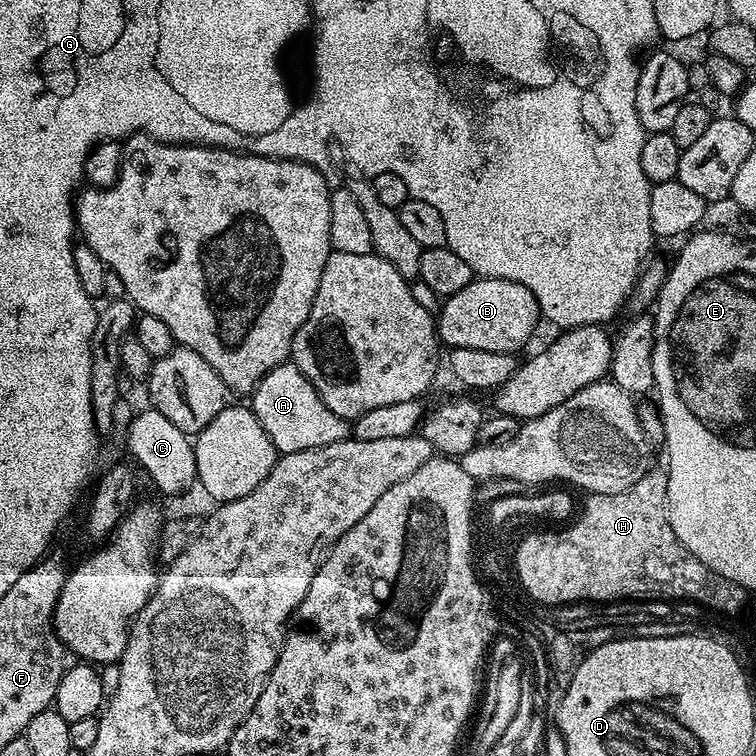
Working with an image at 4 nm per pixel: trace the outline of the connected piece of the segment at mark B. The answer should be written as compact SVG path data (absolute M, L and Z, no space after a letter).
M477 279L470 286L462 286L458 294L447 297L438 313L438 340L441 345L448 344L449 349L469 348L470 350L490 350L491 352L519 353L519 348L536 332L536 323L542 317L538 302L532 299L526 286L509 280Z

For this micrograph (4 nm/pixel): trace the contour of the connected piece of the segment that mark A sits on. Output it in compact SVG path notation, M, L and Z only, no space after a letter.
M291 362L279 364L260 379L258 386L250 393L252 413L262 422L262 430L274 442L277 453L310 450L314 446L326 446L330 442L349 439L349 421L342 419L314 390L314 386Z

